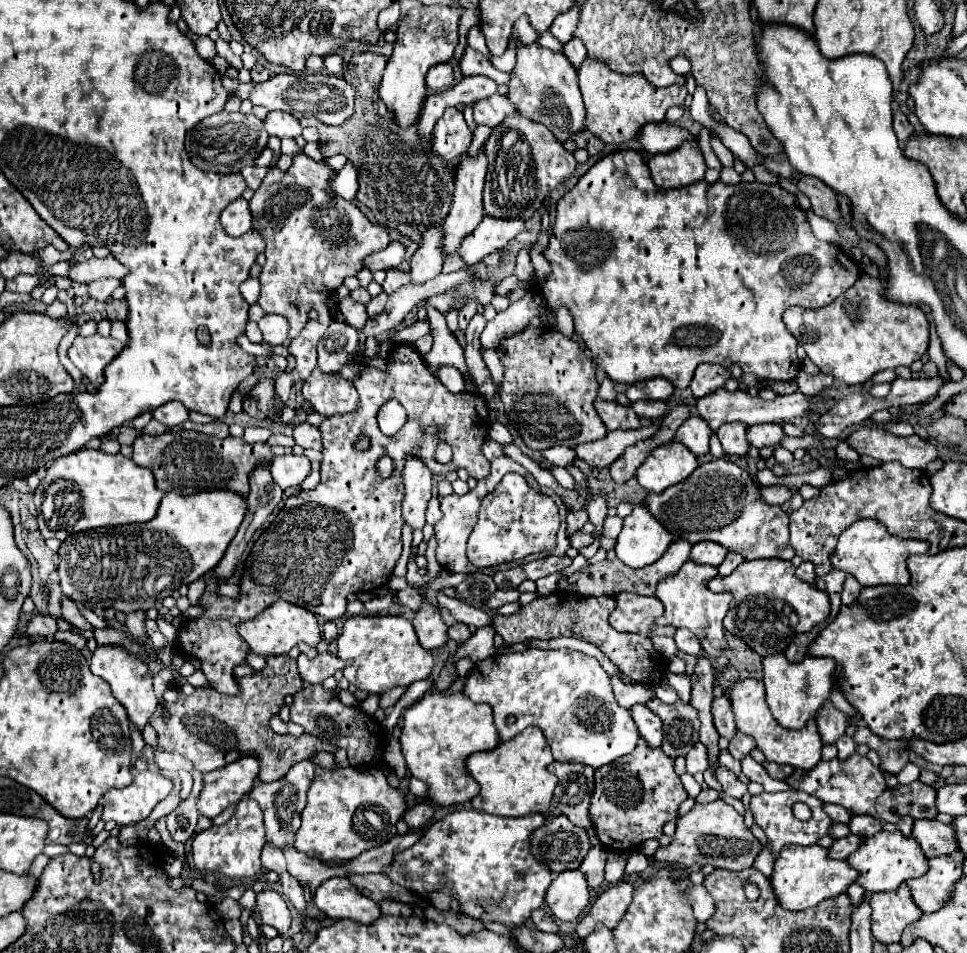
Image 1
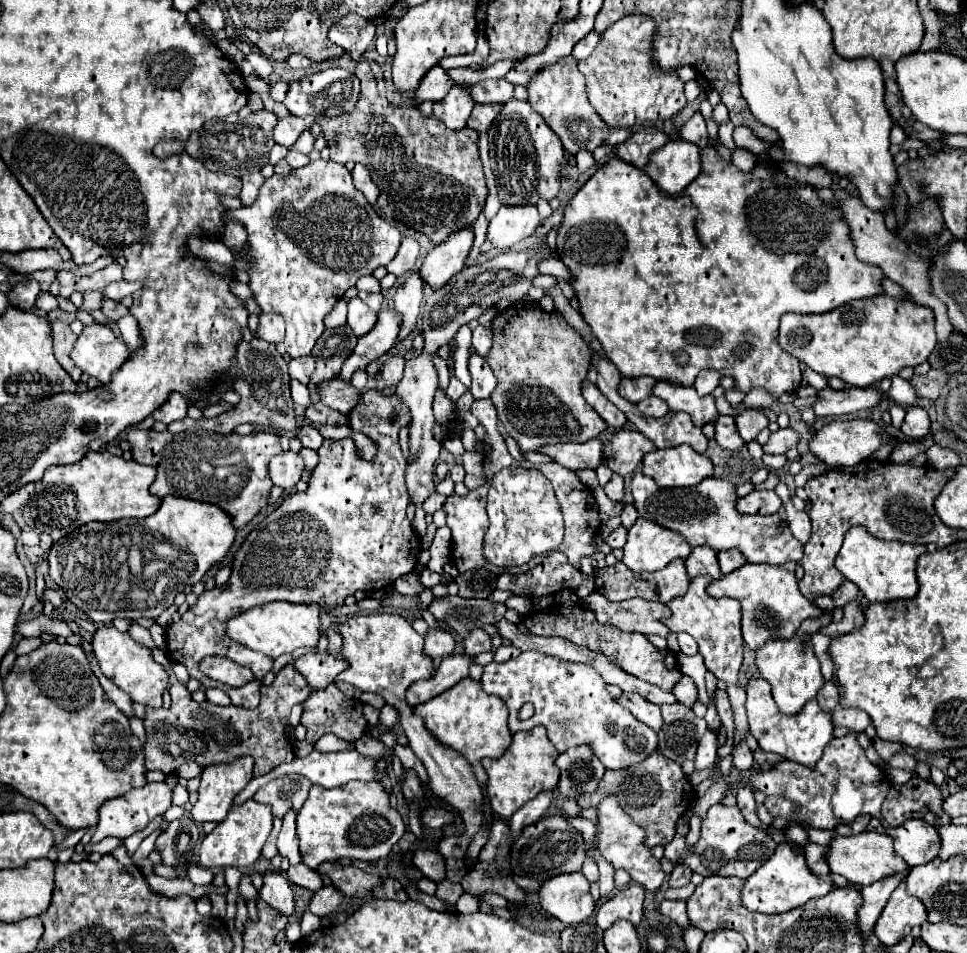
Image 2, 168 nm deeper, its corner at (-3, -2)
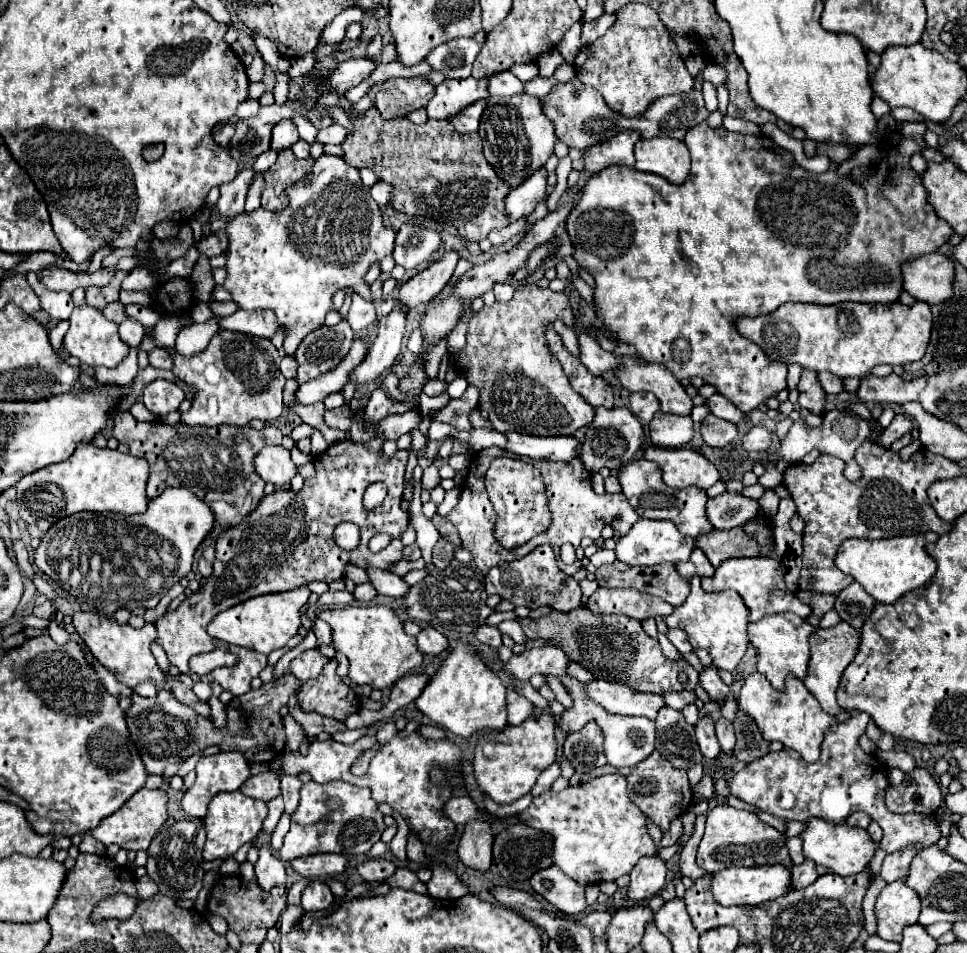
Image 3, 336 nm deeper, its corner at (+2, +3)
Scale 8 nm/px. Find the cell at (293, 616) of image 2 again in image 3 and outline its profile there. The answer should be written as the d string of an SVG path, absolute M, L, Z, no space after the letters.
M306 586L290 590L290 592L278 592L278 594L266 594L266 596L256 596L240 606L232 606L218 614L210 624L208 624L208 634L224 640L228 644L252 648L262 654L270 654L272 650L284 648L286 642L298 634L300 630L300 608L308 602L310 590Z

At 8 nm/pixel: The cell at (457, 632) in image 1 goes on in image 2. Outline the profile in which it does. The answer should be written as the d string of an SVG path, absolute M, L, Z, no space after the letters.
M473 629L463 643L465 643L465 653L471 657L483 651L491 651L491 637L483 629Z

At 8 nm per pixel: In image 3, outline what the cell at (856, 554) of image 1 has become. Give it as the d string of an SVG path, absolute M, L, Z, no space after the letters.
M925 532L924 536L900 536L882 540L848 538L844 544L840 544L834 562L838 570L852 576L876 602L894 604L908 592L926 586L936 572L936 562L926 554L926 543L936 542L939 536L933 532Z

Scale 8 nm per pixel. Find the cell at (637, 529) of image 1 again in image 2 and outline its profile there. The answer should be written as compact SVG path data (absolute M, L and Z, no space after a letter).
M639 517L627 533L623 563L635 573L659 571L673 559L687 559L689 553L691 547L687 545L685 537Z

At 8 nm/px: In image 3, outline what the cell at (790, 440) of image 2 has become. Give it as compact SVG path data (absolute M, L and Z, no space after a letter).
M754 426L744 438L744 450L746 452L754 452L754 450L768 450L772 446L772 438L774 434L766 428L766 426Z

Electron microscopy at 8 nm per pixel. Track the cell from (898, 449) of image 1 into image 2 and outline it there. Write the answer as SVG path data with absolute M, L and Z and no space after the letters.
M853 419L853 421L831 421L821 431L817 431L809 441L809 451L815 455L821 463L827 467L851 467L859 461L871 457L881 443L885 443L889 437L887 431L883 431L877 423L869 419Z

